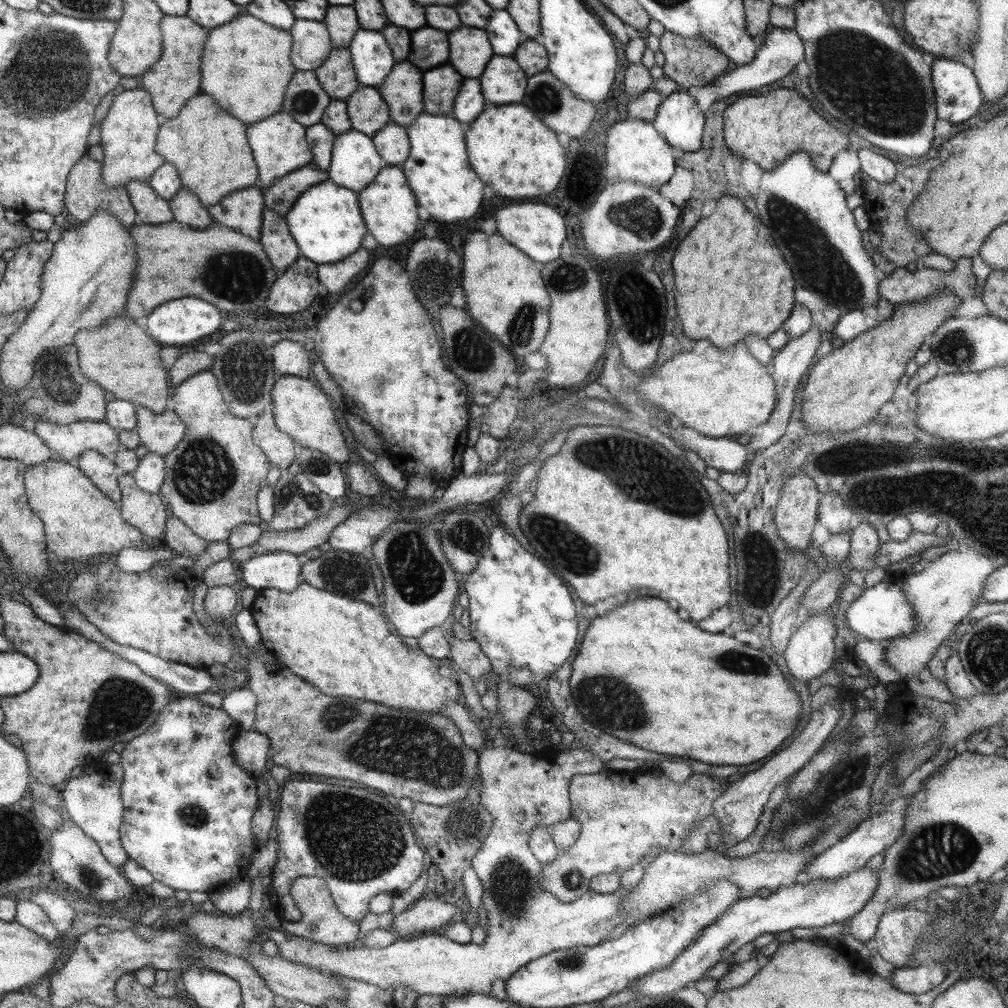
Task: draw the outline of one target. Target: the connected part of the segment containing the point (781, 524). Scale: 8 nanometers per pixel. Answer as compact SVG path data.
M797 473L783 481L773 523L777 538L790 550L803 552L809 546L817 505L816 483L809 475Z

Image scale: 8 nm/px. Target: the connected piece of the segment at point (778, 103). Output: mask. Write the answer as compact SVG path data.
M778 88L765 94L737 99L723 110L723 140L725 146L741 159L748 158L762 172L779 166L792 152L802 150L812 159L820 172L828 172L833 157L846 148L847 136L831 128L827 121L819 118L809 103L794 90Z

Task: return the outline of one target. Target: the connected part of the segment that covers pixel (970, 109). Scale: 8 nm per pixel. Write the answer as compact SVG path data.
M935 57L933 60L933 90L937 90L937 119L943 118L951 124L973 117L983 103L969 67L952 59Z

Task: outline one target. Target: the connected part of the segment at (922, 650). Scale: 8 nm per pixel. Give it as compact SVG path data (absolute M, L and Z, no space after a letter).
M961 544L957 550L944 552L935 560L926 562L924 570L910 572L903 578L905 601L914 612L918 629L915 634L893 637L884 648L884 661L900 674L900 681L927 666L938 646L954 632L961 620L966 619L971 606L982 601L985 579L994 570L991 559Z

